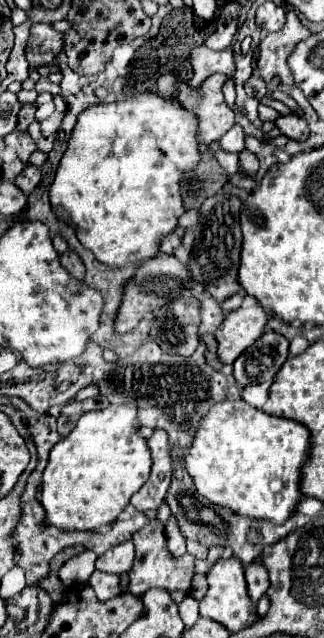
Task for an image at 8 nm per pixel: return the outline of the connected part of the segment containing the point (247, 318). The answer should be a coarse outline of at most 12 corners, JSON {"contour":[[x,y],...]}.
{"contour":[[264,307],[228,313],[214,337],[222,363],[234,363],[266,329]]}

